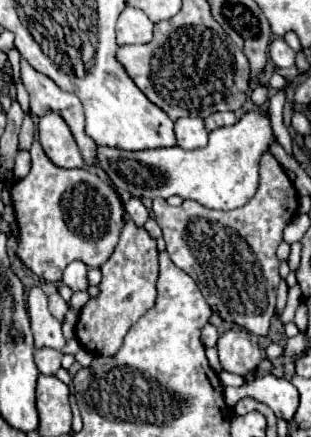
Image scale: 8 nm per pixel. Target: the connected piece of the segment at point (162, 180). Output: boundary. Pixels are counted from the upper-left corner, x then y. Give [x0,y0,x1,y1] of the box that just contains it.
[96,111,274,209]

